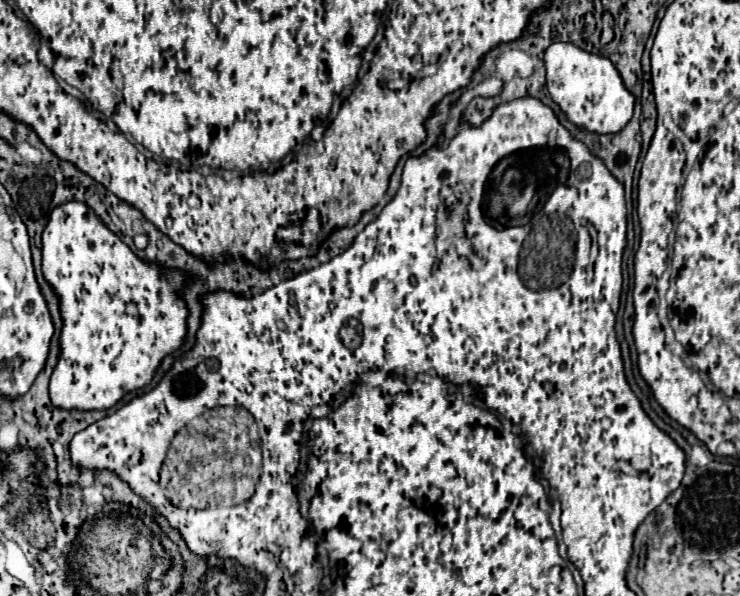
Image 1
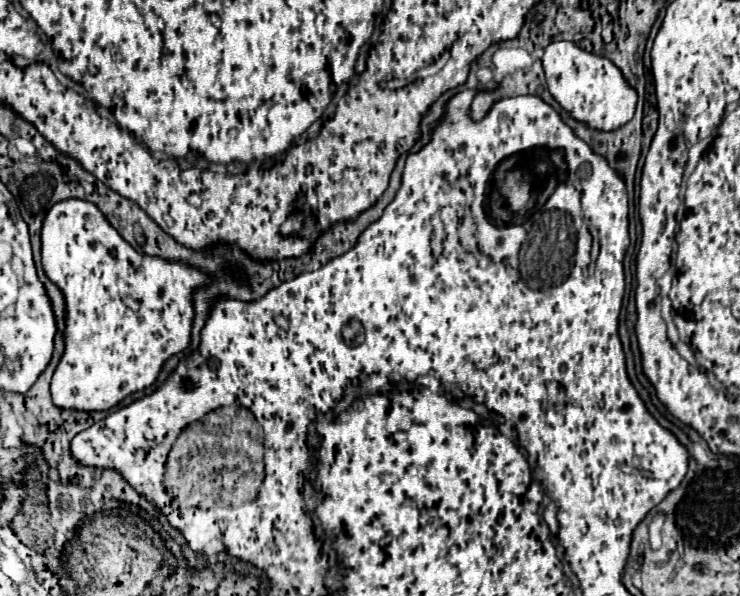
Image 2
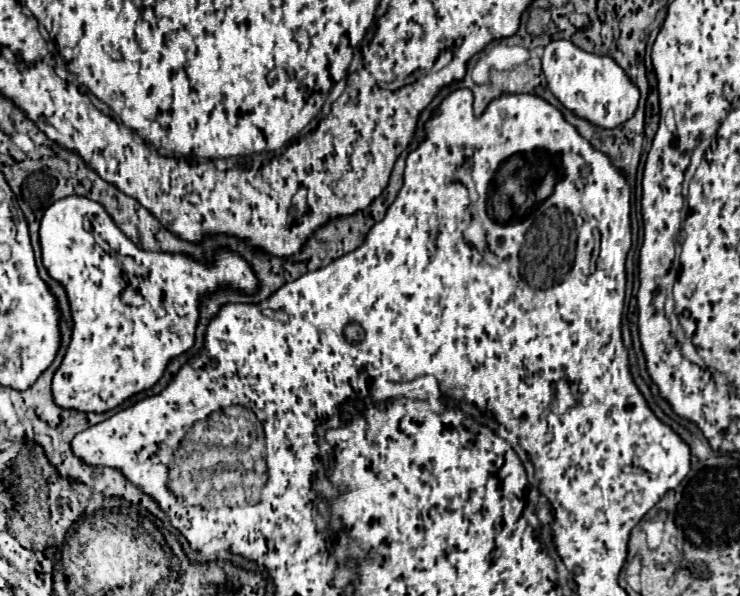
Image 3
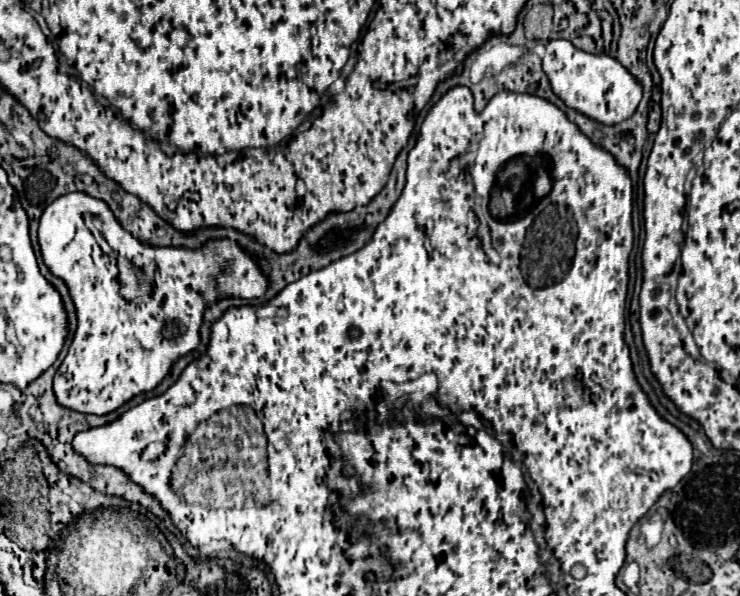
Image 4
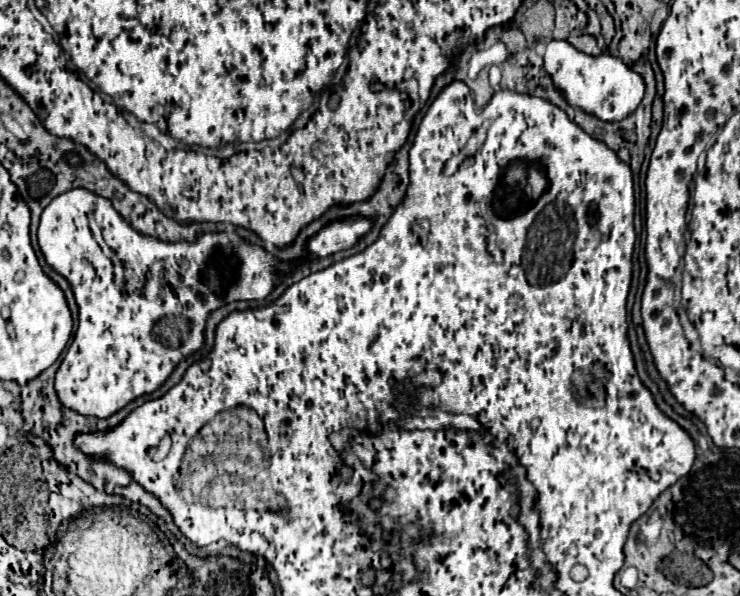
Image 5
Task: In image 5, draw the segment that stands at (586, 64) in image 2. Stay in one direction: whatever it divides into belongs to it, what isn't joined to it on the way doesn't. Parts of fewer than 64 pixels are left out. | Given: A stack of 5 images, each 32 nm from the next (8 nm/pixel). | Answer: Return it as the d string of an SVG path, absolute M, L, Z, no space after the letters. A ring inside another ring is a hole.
M550 42L544 52L544 68L552 76L556 88L566 92L566 98L572 106L578 106L594 116L598 116L604 122L622 120L628 114L632 114L638 104L642 102L646 94L644 78L634 72L628 64L624 64L620 58L602 54L602 56L586 56L578 52L568 42Z

